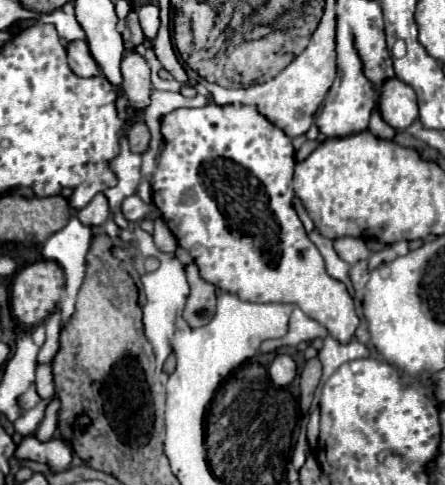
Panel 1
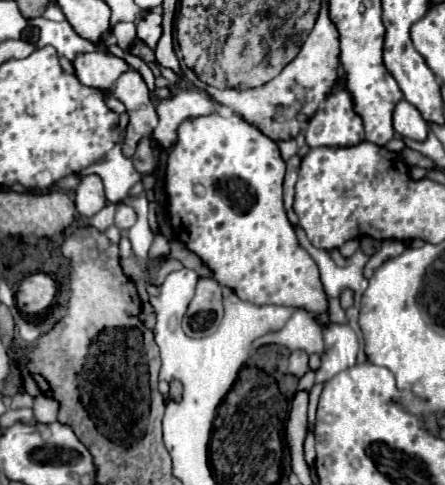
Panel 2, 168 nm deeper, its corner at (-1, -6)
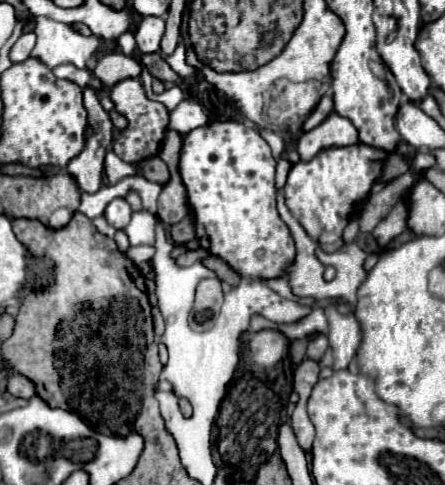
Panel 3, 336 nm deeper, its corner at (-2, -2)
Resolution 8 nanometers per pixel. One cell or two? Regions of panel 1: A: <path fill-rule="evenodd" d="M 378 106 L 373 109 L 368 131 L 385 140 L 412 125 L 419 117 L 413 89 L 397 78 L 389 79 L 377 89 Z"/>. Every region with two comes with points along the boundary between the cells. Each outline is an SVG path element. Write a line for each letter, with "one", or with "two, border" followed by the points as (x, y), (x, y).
A: two, border (377, 107), (382, 118), (398, 131)

